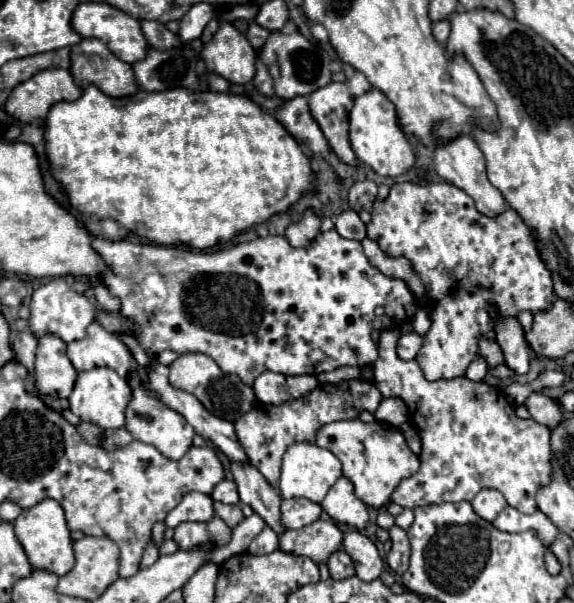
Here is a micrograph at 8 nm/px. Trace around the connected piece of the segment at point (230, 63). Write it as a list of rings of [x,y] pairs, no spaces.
[[[229,22],[219,24],[213,40],[203,46],[201,56],[209,72],[223,76],[231,84],[247,84],[255,76],[257,52]]]

